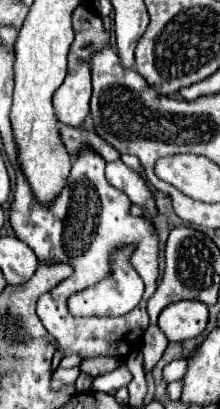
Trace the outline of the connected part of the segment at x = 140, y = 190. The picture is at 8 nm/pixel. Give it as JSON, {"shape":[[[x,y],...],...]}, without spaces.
{"shape":[[[120,159],[112,161],[106,165],[106,179],[112,187],[124,191],[132,203],[142,205],[146,209],[146,219],[152,221],[156,215],[156,205],[154,205],[154,197],[146,185],[146,181],[142,179],[142,175],[134,169],[130,169],[128,165],[124,165]]]}

